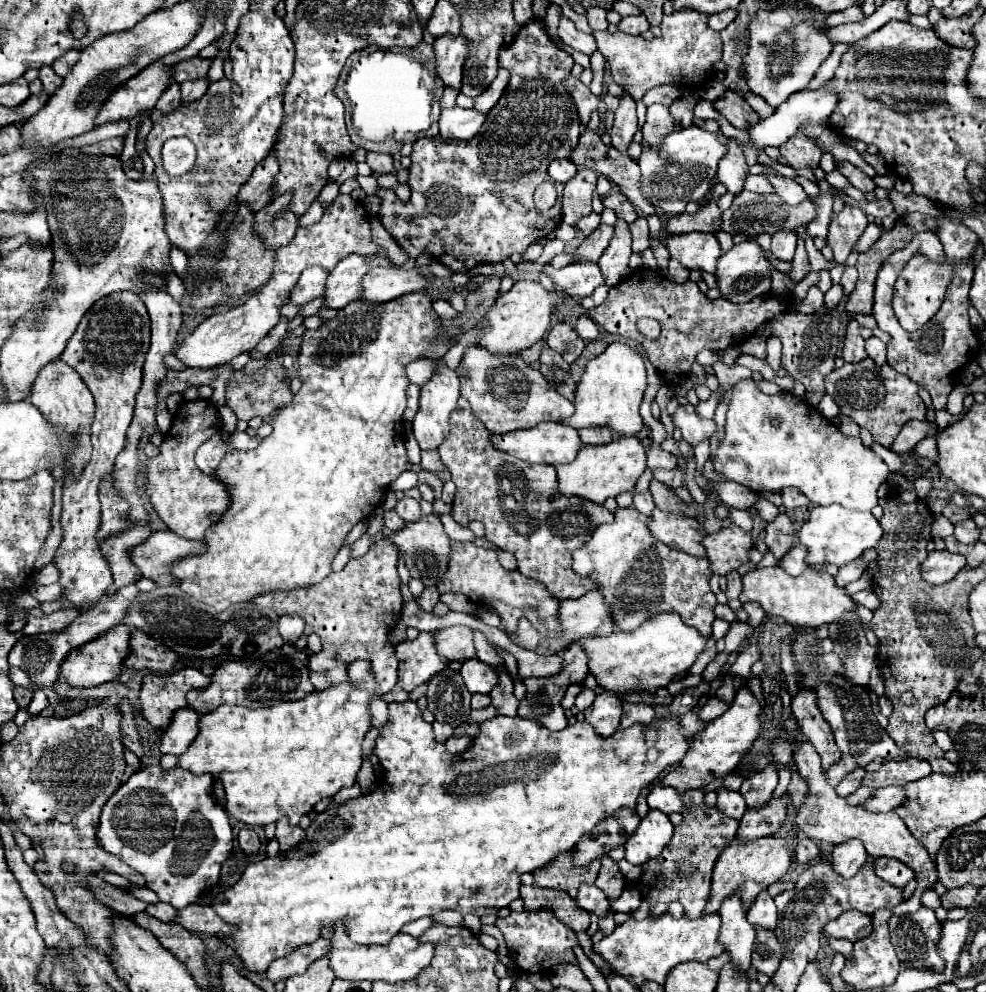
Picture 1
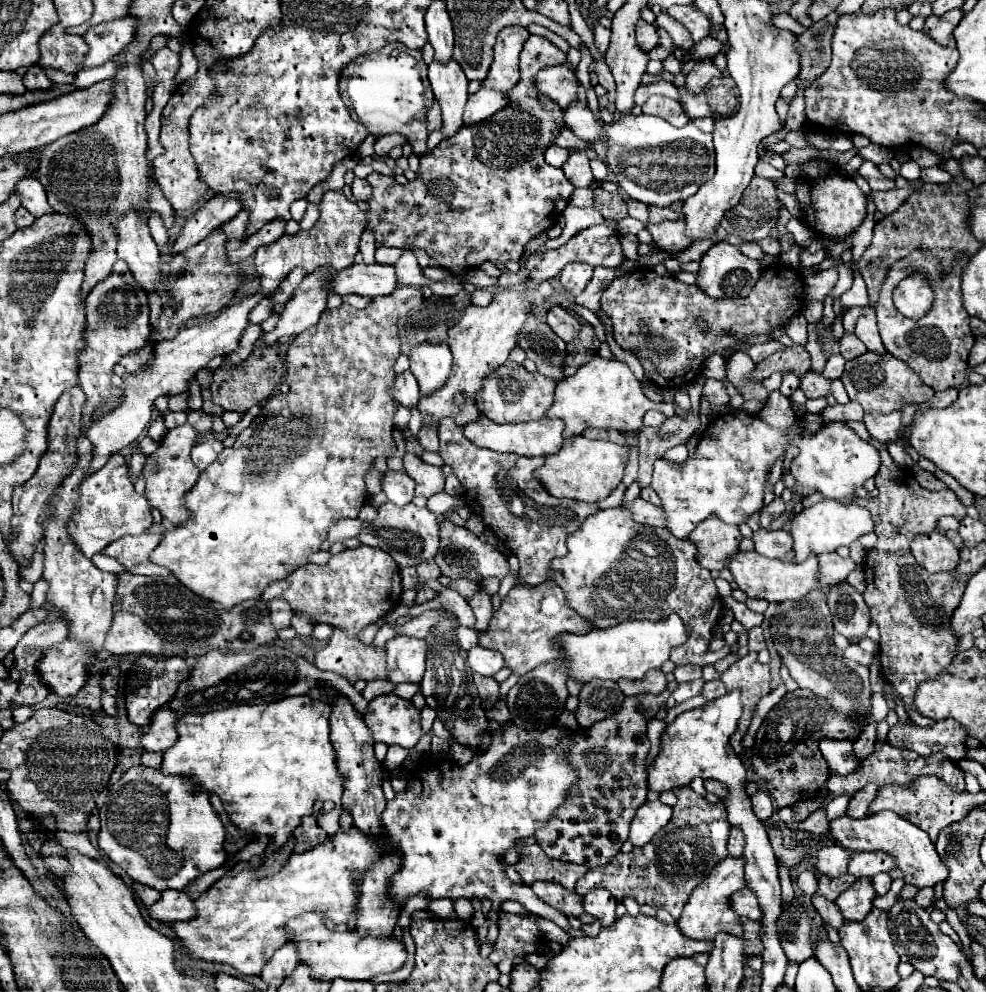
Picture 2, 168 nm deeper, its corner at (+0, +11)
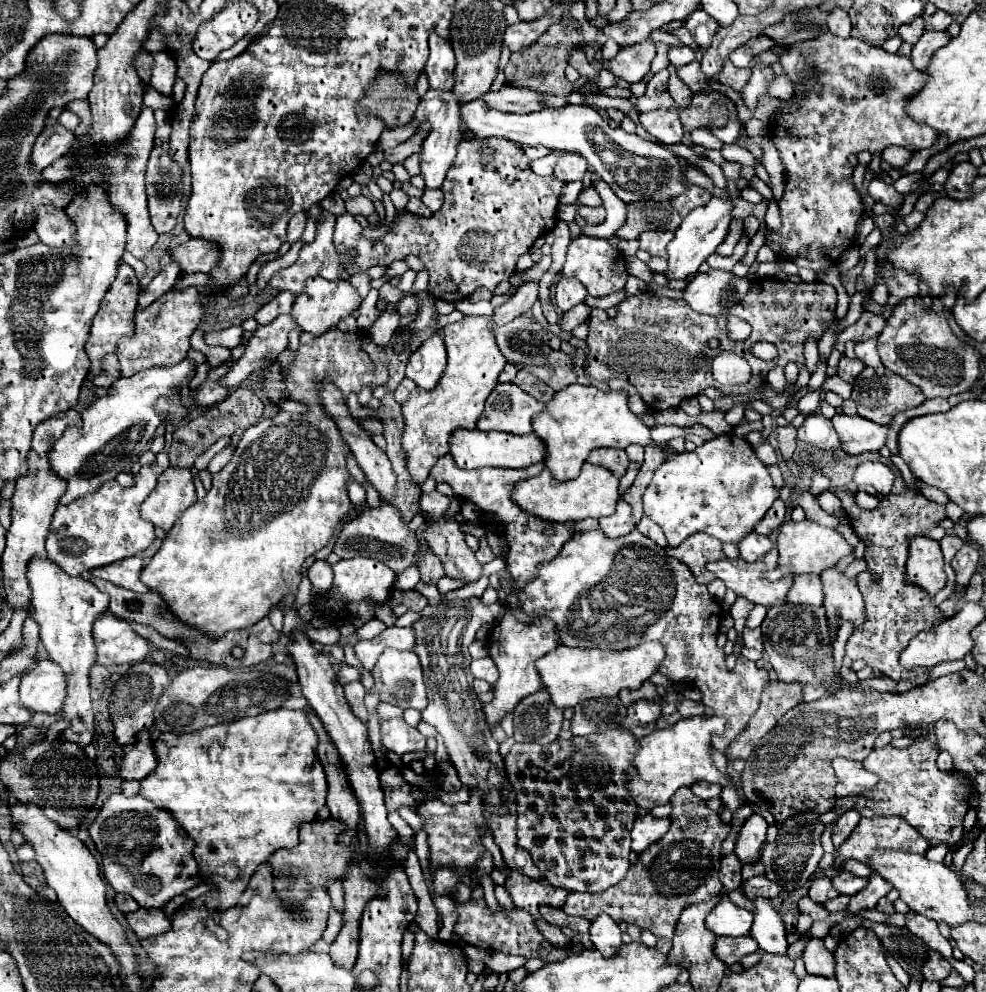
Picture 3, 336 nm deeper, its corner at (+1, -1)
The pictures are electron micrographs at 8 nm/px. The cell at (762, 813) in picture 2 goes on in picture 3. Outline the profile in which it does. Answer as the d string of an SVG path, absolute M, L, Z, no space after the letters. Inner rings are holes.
M753 814L751 818L745 820L743 830L739 832L737 842L735 842L735 854L743 864L755 862L759 858L759 848L765 842L767 828L769 824L759 814Z

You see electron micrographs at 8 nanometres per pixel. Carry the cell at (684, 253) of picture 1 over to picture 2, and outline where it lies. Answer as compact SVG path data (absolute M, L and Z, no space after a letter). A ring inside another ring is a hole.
M666 220L660 224L650 224L646 226L646 230L650 232L652 240L668 252L680 252L692 244L688 242L688 238L684 238L684 220L674 220L674 222Z

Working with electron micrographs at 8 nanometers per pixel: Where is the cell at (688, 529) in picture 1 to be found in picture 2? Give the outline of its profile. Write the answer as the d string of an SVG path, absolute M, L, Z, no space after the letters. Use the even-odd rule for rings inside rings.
M636 498L634 502L624 506L628 512L632 512L632 520L638 524L648 524L648 526L664 526L664 510L650 506L642 498Z

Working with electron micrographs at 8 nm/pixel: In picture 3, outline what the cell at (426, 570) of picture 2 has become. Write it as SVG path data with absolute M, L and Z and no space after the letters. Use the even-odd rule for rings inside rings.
M429 550L423 552L423 556L417 562L417 568L421 572L421 580L427 584L437 584L437 580L445 574L441 560L435 554L431 554Z

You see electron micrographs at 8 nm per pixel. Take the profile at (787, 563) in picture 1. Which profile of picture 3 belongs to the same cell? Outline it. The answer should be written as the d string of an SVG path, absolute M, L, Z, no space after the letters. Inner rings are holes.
M751 532L749 536L745 536L745 538L739 542L741 558L747 560L747 562L759 560L759 558L765 556L771 548L773 548L771 540L769 540L767 536L759 536L759 534L755 534L755 532Z

